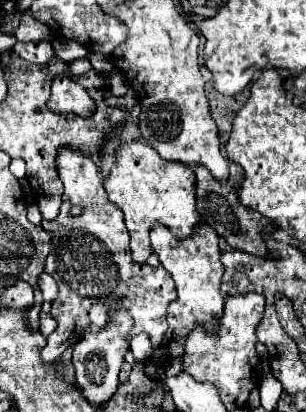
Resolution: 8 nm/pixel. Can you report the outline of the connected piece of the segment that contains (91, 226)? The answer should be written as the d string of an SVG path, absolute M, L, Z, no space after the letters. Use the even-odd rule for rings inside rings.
M59 149L57 171L65 185L61 211L57 219L41 221L41 227L53 235L51 251L45 259L45 273L49 273L59 285L59 295L51 307L51 315L59 325L47 337L41 357L55 361L67 347L75 345L83 337L83 329L91 325L87 309L97 301L111 301L115 297L121 297L123 301L113 309L123 307L133 315L135 327L131 337L147 333L153 345L161 345L167 331L167 307L177 297L171 275L167 275L163 265L151 267L149 263L135 263L131 259L129 233L123 223L123 213L109 203L97 163L91 157L73 149ZM75 205L81 207L81 215L77 217L71 215L71 207Z

